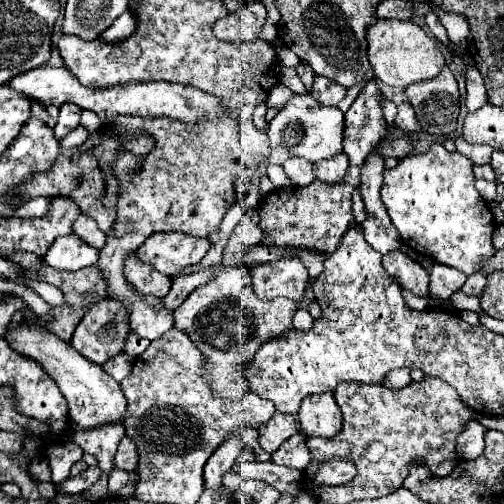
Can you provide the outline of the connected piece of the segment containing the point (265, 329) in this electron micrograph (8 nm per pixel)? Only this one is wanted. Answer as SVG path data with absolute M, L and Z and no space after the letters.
M226 266L214 272L214 280L196 288L184 304L174 312L174 326L186 332L208 362L208 380L218 396L240 400L248 392L240 364L250 362L252 354L272 336L280 336L292 328L296 302L286 298L262 300L252 290L250 270L246 266Z

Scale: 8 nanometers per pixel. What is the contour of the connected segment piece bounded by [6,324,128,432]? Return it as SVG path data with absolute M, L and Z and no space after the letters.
M20 324L16 330L6 334L6 340L12 342L10 346L16 352L38 360L42 364L42 368L56 380L60 392L68 400L68 408L70 408L68 414L70 414L72 428L76 432L94 430L96 426L102 426L102 424L122 422L128 402L124 398L124 392L120 390L120 384L112 376L108 376L98 364L88 362L82 354L78 354L68 342L58 340L54 334L50 334L42 328L36 330L26 324Z

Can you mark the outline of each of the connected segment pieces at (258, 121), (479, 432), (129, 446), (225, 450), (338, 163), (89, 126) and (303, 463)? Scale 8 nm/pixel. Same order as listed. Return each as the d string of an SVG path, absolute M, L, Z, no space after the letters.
M260 102L256 107L256 110L253 114L253 121L257 129L263 133L267 132L268 123L266 121L265 115L267 112L266 102Z
M478 420L468 422L468 426L462 430L462 434L456 438L456 452L464 460L480 458L484 452L484 434L488 432L486 426L482 426Z
M124 436L118 444L118 452L116 452L116 466L118 468L124 468L124 470L134 470L136 468L136 458L138 458L138 450L136 450L136 444Z
M228 438L228 442L222 442L216 448L212 458L208 458L208 462L204 466L204 480L206 480L208 488L218 488L220 486L222 474L226 470L230 470L230 466L236 462L242 448L244 448L242 438Z
M338 154L334 158L320 160L318 164L314 164L314 176L328 184L342 182L346 174L348 174L348 156L346 154Z
M82 112L82 118L80 118L80 124L88 130L88 132L96 132L96 128L102 126L100 122L100 116L98 114L92 114L92 112Z
M298 430L292 438L288 438L284 444L280 444L280 448L272 454L272 462L284 464L284 466L290 466L296 470L304 470L310 462L306 436Z

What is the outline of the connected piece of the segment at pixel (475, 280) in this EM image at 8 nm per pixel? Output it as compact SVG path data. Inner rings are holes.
M476 272L476 274L468 276L466 284L462 286L462 292L468 294L468 296L480 296L484 292L486 278L488 278L488 274L482 274L482 272Z

